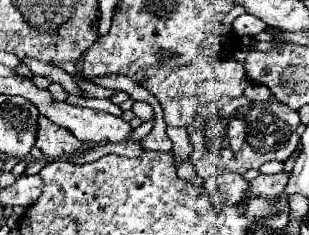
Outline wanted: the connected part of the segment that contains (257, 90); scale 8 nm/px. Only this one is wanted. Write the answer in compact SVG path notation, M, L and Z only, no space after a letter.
M252 84L250 88L246 88L246 92L244 92L250 100L268 100L270 98L270 88L266 88L266 86L262 86L262 84Z

